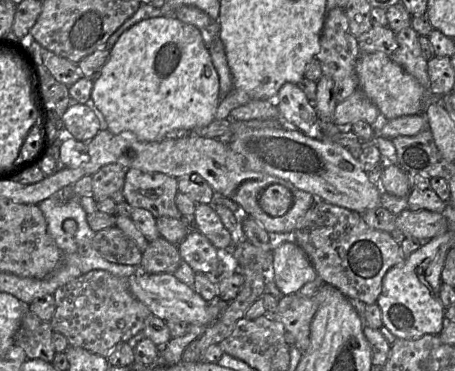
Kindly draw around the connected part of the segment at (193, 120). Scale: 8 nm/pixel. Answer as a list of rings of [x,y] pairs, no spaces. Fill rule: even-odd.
[[[160,16],[142,20],[124,31],[118,38],[110,55],[101,69],[99,76],[93,82],[91,100],[94,106],[103,114],[107,129],[113,134],[130,132],[143,142],[156,142],[165,138],[182,138],[195,128],[204,127],[215,119],[215,113],[220,102],[219,77],[212,63],[208,47],[203,41],[201,33],[193,25],[184,23],[174,16]]]

